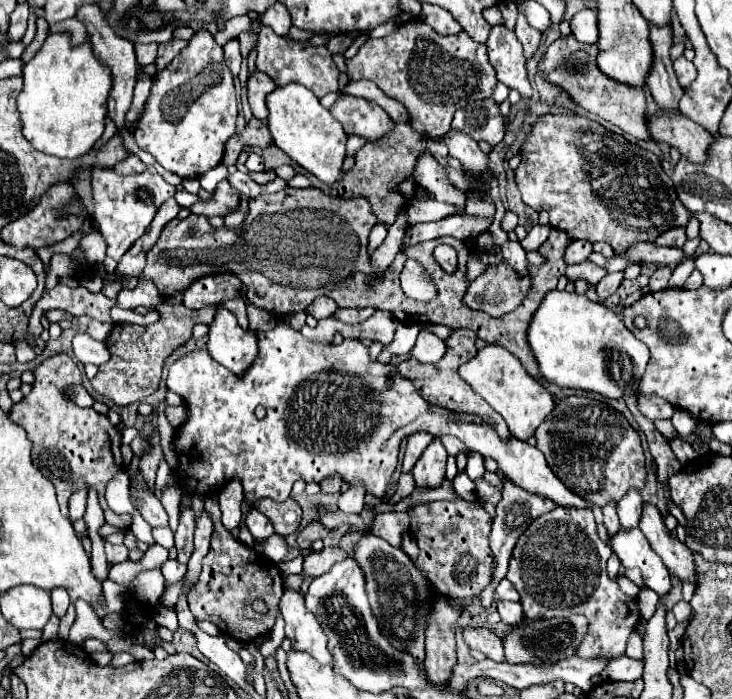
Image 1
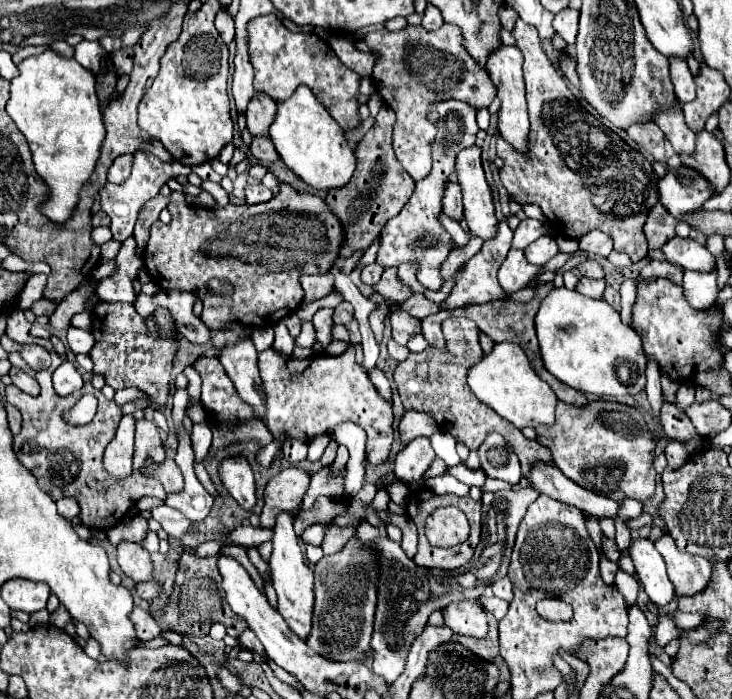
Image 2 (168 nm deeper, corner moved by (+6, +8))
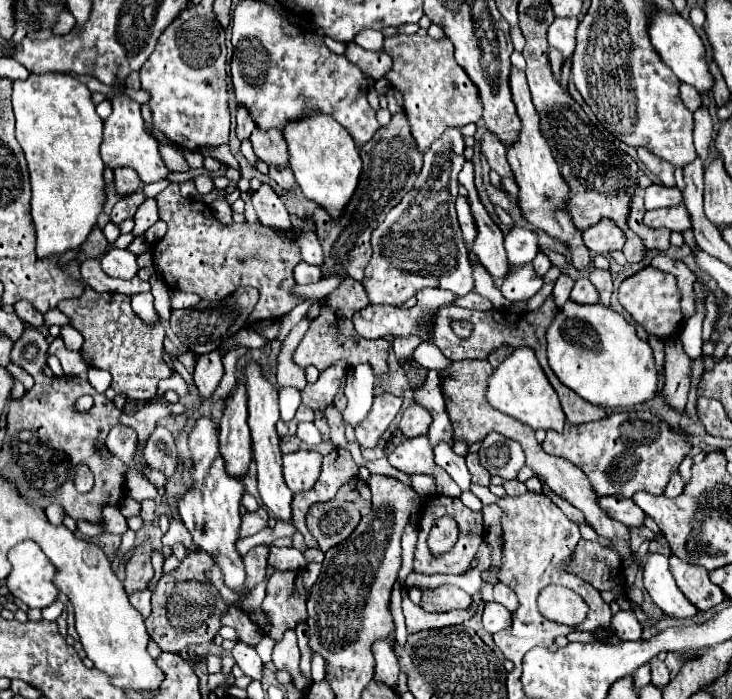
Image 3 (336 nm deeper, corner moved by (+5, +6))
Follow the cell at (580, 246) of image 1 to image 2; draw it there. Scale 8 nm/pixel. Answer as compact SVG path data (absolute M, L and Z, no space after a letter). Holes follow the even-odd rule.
M541 237L525 249L525 255L527 255L529 263L533 263L533 265L545 265L557 253L559 253L559 247L557 247L555 239L551 239L551 237Z

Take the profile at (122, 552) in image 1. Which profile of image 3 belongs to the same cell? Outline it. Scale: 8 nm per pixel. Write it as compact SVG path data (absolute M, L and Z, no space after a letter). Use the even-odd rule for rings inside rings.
M152 499L142 501L142 509L140 509L140 517L144 521L144 525L150 525L156 521L156 503Z

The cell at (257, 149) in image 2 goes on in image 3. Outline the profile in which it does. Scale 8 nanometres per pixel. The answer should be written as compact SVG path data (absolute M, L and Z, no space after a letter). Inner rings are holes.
M286 167L286 169L270 169L268 175L270 175L270 179L274 179L274 181L280 185L280 189L284 189L284 191L290 191L292 187L296 187L296 179L294 179L290 167Z

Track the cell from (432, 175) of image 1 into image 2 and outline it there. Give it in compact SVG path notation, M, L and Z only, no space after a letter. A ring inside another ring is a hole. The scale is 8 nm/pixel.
M449 183L445 189L445 199L443 199L443 213L449 215L455 221L463 219L463 203L461 203L461 187L457 183Z

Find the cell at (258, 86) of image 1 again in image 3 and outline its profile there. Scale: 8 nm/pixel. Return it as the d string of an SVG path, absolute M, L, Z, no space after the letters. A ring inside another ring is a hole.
M258 127L252 131L250 135L254 153L268 165L288 165L288 149L286 149L286 141L282 137L282 133L278 133L278 129L270 129L270 131L260 131Z

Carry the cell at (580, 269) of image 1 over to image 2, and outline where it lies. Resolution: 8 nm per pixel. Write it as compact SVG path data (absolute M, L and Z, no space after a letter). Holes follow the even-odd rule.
M587 259L587 261L581 263L577 269L579 269L579 275L589 277L589 279L603 279L603 277L605 277L601 265L599 265L595 259Z

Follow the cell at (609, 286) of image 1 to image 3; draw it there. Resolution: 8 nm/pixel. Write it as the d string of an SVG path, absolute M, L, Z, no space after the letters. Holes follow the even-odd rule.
M578 279L572 293L570 293L570 299L576 303L584 303L584 305L598 303L598 289L594 289L590 279Z

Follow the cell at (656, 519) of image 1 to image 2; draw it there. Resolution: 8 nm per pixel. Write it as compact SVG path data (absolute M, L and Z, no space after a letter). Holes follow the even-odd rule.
M663 535L655 541L657 551L667 563L667 573L679 597L703 593L711 581L711 563L697 555L677 551L677 545L669 535Z

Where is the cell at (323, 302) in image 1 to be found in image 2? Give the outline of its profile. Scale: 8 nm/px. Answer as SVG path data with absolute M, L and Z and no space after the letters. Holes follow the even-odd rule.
M301 275L301 287L305 289L305 301L315 301L331 293L333 277L331 275Z

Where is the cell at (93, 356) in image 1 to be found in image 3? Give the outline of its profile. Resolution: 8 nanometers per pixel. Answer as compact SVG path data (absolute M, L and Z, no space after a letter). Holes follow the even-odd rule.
M70 325L60 327L60 337L64 339L66 349L70 349L70 351L80 351L82 349L82 341L84 341L82 333L76 331L74 327L70 327Z

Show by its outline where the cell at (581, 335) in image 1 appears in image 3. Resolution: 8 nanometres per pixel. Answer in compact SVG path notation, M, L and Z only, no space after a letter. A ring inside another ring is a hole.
M566 301L552 319L546 341L548 363L556 377L594 405L618 409L644 403L656 395L658 373L650 345L638 339L634 325L602 303L576 305Z

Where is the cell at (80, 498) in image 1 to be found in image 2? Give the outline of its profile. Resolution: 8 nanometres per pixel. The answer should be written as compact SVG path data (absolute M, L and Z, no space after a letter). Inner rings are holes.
M59 499L57 501L57 511L59 511L61 517L73 519L73 517L77 517L79 507L77 507L77 501L75 499Z

